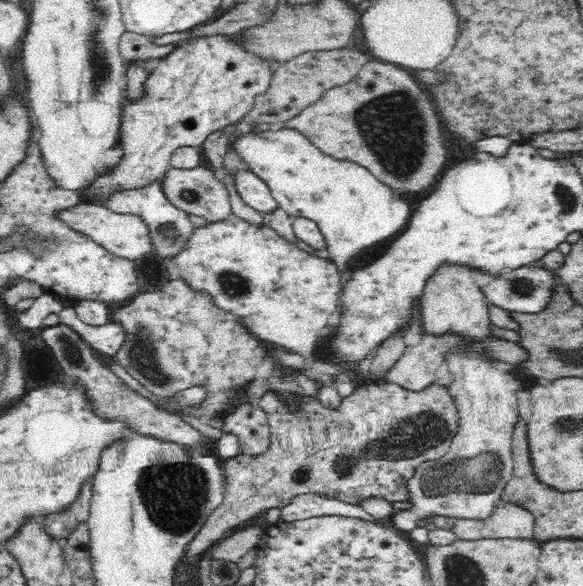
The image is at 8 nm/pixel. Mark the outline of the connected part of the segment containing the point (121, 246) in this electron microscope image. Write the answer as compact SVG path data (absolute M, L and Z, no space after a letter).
M81 202L70 210L64 210L60 217L68 222L68 225L72 225L74 229L88 235L94 242L102 245L116 256L134 261L145 254L152 254L156 250L150 225L138 213L119 213L110 210L107 206Z

